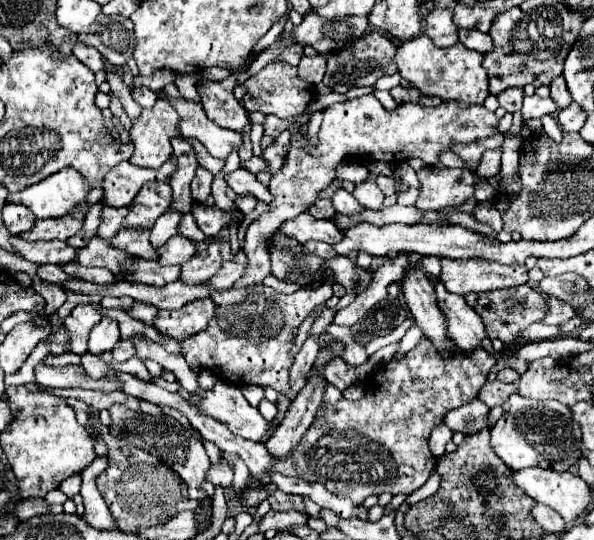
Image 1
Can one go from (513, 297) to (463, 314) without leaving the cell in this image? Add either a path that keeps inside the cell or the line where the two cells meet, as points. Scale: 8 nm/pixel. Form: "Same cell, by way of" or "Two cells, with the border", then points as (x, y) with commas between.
Two cells, with the border (464, 297), (470, 308), (475, 310), (476, 314), (482, 318), (489, 338)

